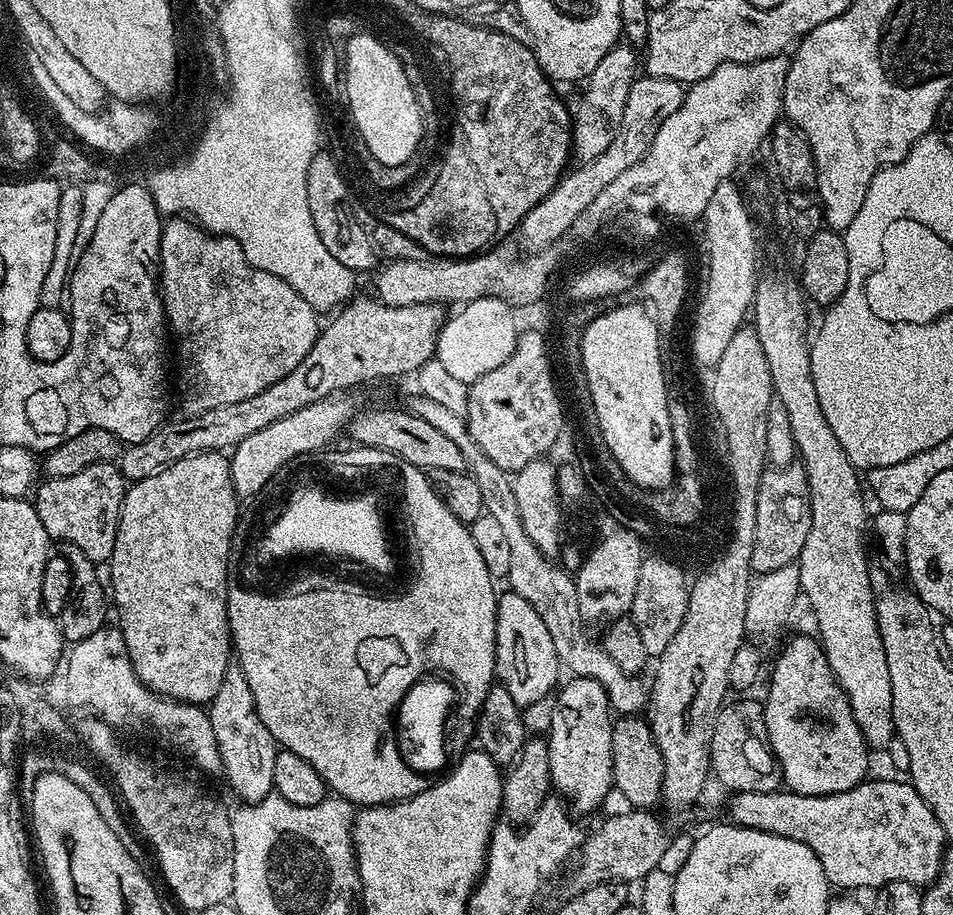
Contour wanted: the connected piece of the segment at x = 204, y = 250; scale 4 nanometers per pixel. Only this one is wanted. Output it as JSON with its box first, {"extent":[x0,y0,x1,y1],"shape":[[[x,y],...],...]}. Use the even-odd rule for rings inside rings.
{"extent":[158,218,322,416],"shape":[[[168,218],[163,221],[160,229],[158,283],[160,295],[164,301],[164,318],[174,337],[174,348],[180,351],[180,404],[185,408],[183,411],[187,415],[197,416],[214,406],[230,406],[230,402],[243,402],[245,398],[251,398],[252,395],[266,390],[266,386],[274,386],[278,378],[286,378],[286,374],[290,374],[290,370],[294,370],[294,366],[298,366],[298,362],[302,362],[302,358],[310,354],[314,342],[320,337],[322,324],[321,321],[316,321],[318,319],[316,309],[310,306],[310,302],[306,302],[306,298],[302,298],[302,294],[298,294],[298,290],[294,290],[294,286],[282,282],[282,278],[266,270],[258,270],[253,266],[246,258],[242,246],[233,236],[213,234],[191,219]]]}

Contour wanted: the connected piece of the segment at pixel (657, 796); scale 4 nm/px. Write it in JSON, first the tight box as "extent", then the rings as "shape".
{"extent":[612,714,664,810],"shape":[[[624,714],[612,725],[612,782],[615,791],[621,792],[636,810],[652,810],[662,800],[662,782],[664,781],[664,763],[662,750],[658,750],[658,742],[652,733],[652,726],[647,719],[636,714]]]}

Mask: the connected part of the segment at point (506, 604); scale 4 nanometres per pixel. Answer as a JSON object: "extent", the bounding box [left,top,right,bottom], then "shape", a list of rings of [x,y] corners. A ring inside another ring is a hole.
{"extent":[496,590,562,704],"shape":[[[511,590],[505,593],[496,601],[496,676],[510,690],[510,698],[516,704],[533,704],[553,695],[556,679],[562,676],[560,659],[554,654],[554,642],[542,618],[538,618],[538,610],[518,593]]]}

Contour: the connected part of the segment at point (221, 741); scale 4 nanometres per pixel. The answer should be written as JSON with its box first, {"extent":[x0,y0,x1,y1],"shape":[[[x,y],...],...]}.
{"extent":[206,662,278,804],"shape":[[[238,662],[229,663],[226,674],[222,674],[222,686],[218,686],[218,694],[211,704],[207,705],[206,711],[210,718],[210,726],[214,726],[214,738],[218,742],[222,776],[228,779],[233,794],[244,804],[256,804],[262,798],[273,795],[274,758],[278,745],[270,730],[266,730],[262,718],[258,718],[254,694],[250,694],[250,682],[246,682],[246,674],[242,674],[242,666]]]}

